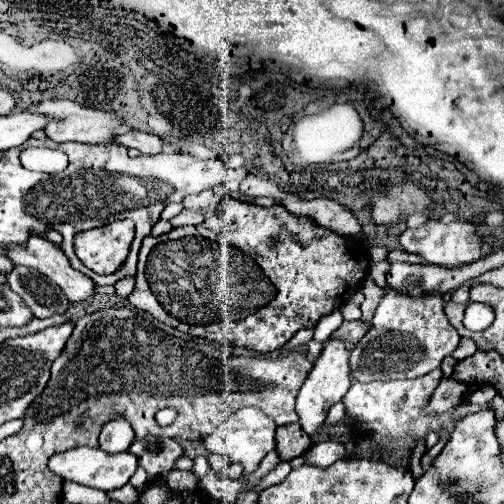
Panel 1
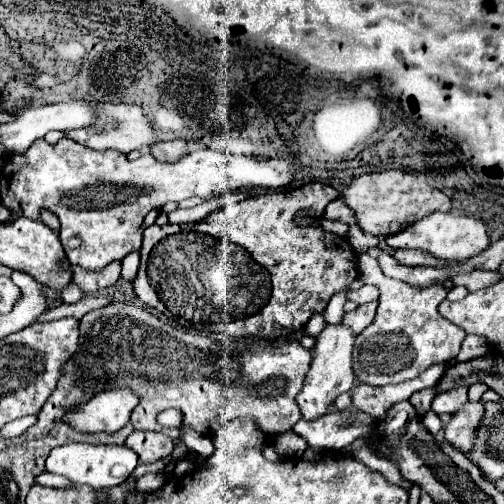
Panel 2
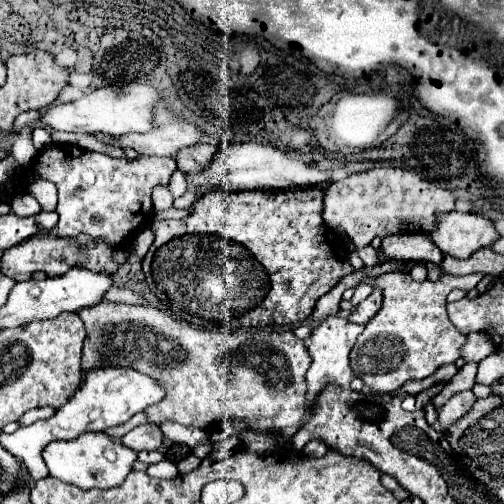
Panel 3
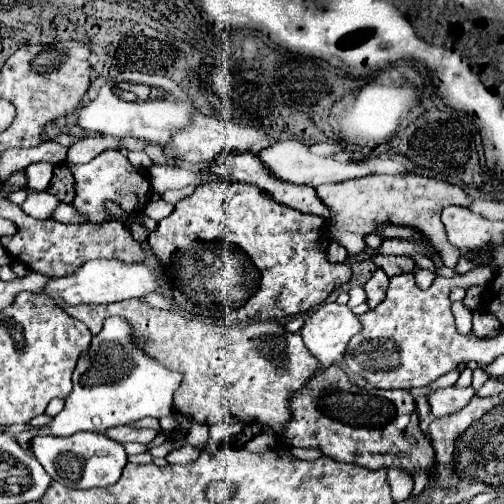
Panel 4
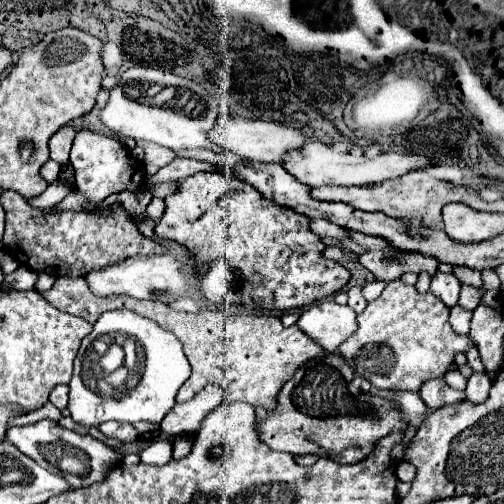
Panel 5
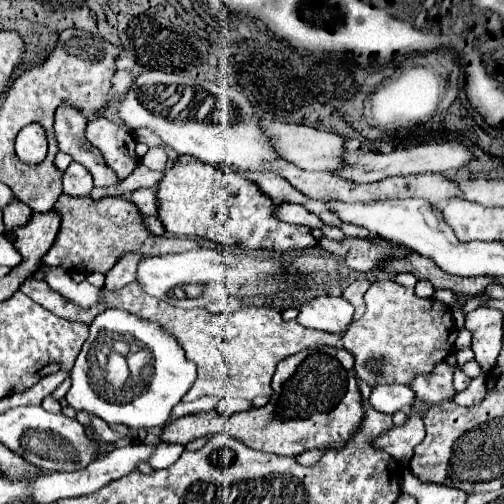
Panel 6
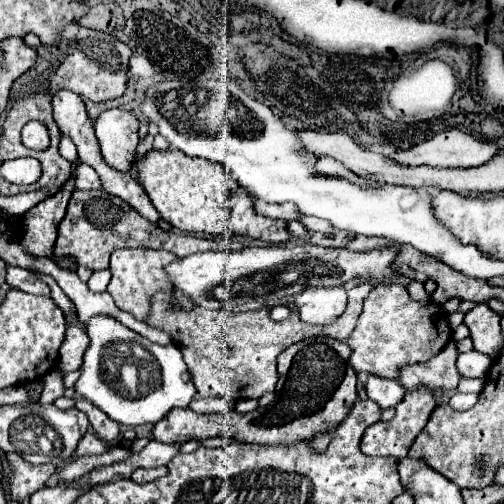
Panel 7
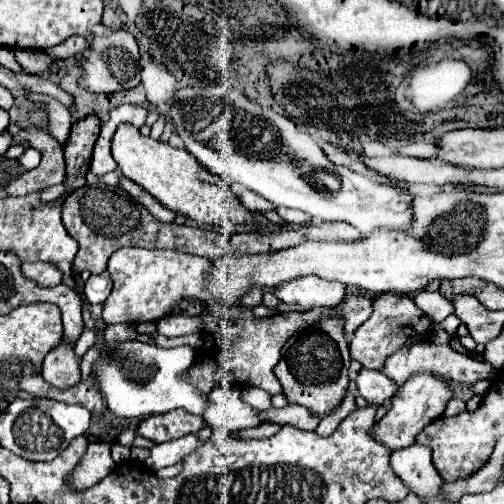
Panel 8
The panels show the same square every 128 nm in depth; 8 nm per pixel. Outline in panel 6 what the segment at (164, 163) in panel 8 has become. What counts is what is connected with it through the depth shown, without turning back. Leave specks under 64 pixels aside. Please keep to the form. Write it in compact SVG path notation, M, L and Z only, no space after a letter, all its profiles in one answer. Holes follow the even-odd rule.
M182 156L164 172L164 178L156 188L156 200L158 218L166 232L174 236L202 236L228 248L264 248L274 252L304 250L316 244L310 228L276 220L272 216L272 200L262 194L252 180L224 172L196 158Z

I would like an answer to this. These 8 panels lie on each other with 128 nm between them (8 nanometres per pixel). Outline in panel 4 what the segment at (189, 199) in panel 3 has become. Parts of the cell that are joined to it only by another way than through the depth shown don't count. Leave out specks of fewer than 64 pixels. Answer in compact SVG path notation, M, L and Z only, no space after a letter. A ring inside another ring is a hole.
M189 185L184 188L180 188L180 190L166 190L166 192L162 194L162 198L164 198L166 202L176 204L176 202L181 199L190 196L194 192L195 188L195 186Z

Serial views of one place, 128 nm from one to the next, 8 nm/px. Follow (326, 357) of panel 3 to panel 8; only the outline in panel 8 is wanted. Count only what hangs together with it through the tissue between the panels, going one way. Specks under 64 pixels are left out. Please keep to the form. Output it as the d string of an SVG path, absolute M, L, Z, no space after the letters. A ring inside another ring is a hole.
M302 276L272 288L272 294L286 304L298 304L304 310L312 308L336 308L344 294L346 286L340 282L328 282L320 276Z

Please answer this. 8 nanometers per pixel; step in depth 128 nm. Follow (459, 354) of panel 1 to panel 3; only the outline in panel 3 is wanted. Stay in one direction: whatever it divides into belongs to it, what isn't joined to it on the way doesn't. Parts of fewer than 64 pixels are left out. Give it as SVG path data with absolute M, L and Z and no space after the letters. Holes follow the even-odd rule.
M484 332L478 334L468 334L468 344L464 344L464 352L462 358L466 362L480 362L484 360L488 354L492 354L496 350L496 346L492 344L492 338Z

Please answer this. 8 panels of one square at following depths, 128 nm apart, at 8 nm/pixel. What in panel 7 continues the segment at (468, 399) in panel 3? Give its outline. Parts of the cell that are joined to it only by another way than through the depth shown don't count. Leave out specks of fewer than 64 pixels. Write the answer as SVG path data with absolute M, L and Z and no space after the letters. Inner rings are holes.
M448 342L430 362L418 362L418 364L406 364L400 368L398 382L406 388L418 388L420 384L440 390L440 388L456 388L462 380L462 374L456 368L458 350L454 342Z

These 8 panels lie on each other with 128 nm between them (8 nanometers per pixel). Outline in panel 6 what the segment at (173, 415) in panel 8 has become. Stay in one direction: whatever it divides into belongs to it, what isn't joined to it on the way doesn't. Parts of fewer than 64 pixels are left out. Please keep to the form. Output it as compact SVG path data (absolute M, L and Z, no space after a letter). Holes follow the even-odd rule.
M320 346L320 348L306 348L298 354L292 354L284 358L276 366L276 374L272 380L276 380L276 390L270 396L270 402L264 408L250 408L246 412L238 412L232 416L222 416L216 410L200 412L200 414L188 414L182 418L170 420L162 430L162 442L166 444L188 444L202 436L212 436L218 432L228 432L236 440L244 442L248 448L264 450L280 456L298 456L304 450L320 448L328 450L334 446L342 446L360 426L360 420L364 416L362 410L362 396L356 386L356 374L354 374L354 356L346 352L344 348L332 348L332 346Z

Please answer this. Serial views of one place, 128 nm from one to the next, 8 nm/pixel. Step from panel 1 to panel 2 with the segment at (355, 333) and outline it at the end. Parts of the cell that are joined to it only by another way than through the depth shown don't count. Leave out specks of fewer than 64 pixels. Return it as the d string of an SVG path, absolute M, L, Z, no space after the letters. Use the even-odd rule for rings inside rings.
M368 302L358 306L354 312L346 312L344 314L344 326L352 328L356 334L360 334L372 320L374 320L374 312L376 312L376 302Z

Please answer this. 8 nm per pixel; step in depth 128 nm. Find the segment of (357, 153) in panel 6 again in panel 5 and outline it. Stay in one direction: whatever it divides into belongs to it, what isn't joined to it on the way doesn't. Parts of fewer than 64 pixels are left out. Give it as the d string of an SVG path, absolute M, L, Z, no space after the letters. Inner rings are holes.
M312 140L302 150L292 150L284 158L282 166L298 182L314 188L314 186L370 186L370 184L376 184L376 182L400 178L408 172L412 172L412 170L424 170L432 164L434 162L428 156L422 156L422 154L396 154L396 152L380 154L380 156L368 160L366 156L354 156L350 152L338 152L328 144Z

